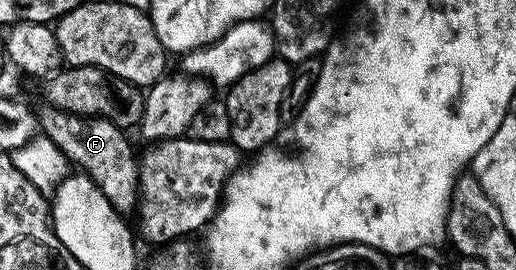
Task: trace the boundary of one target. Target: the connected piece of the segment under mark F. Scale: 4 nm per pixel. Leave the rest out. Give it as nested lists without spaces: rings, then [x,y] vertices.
[[[47,108],[47,111],[41,114],[41,130],[46,137],[53,140],[53,144],[57,144],[57,148],[61,148],[61,152],[67,157],[68,162],[78,167],[82,173],[91,175],[91,178],[102,188],[104,196],[115,205],[116,210],[128,212],[127,210],[134,211],[138,207],[139,173],[134,165],[119,166],[127,154],[127,138],[123,135],[126,133],[121,127],[104,118],[76,116],[68,114],[65,110]]]

